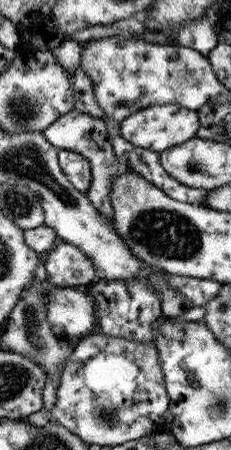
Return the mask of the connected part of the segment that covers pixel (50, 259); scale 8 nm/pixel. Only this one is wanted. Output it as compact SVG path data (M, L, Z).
M63 241L50 251L43 266L43 281L55 286L83 289L95 279L95 267L91 257Z

